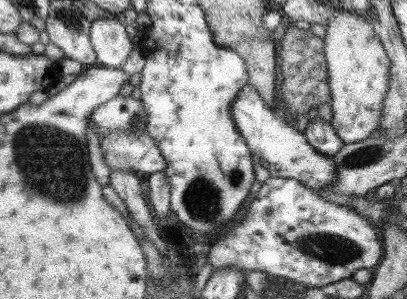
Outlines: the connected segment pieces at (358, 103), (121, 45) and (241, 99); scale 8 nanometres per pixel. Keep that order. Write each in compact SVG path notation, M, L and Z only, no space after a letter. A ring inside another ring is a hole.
M336 10L326 26L323 41L334 113L331 126L344 144L354 144L368 138L382 121L384 98L390 88L390 59L372 24L356 12Z
M108 17L91 22L90 42L96 51L98 65L117 69L126 62L133 46L125 24Z
M244 85L236 101L232 103L232 121L238 132L245 138L253 155L268 162L268 170L272 178L294 179L306 188L318 193L318 190L328 190L334 186L336 165L330 157L324 156L310 145L306 135L300 133L295 126L279 117L263 101L258 91L252 85Z

